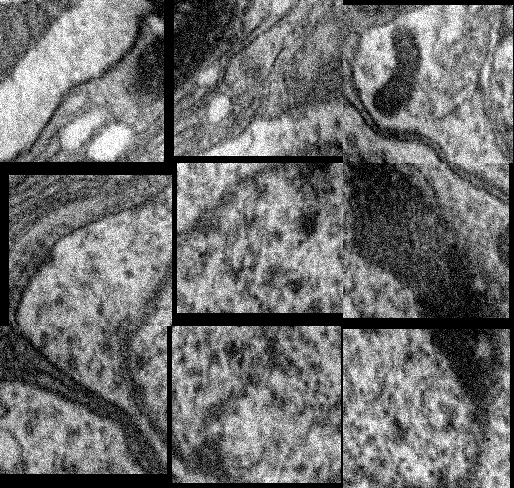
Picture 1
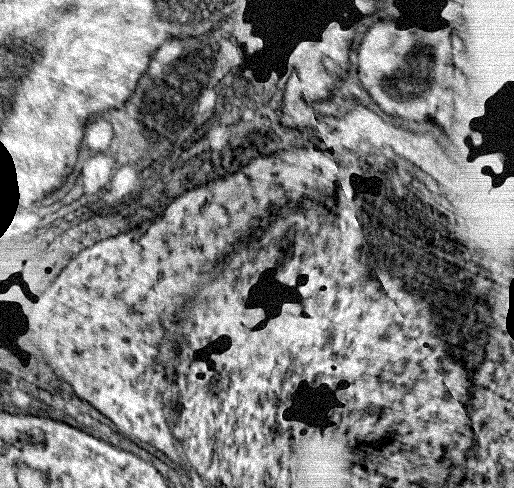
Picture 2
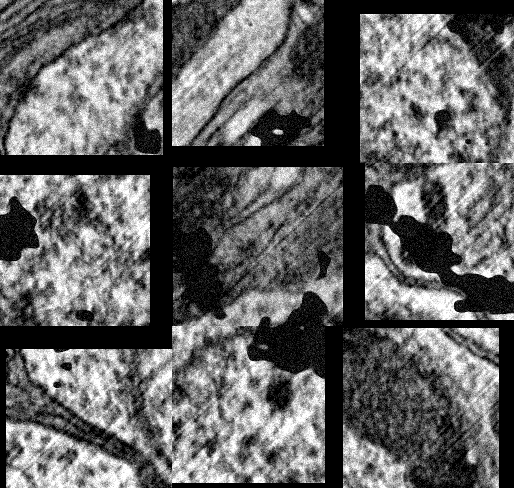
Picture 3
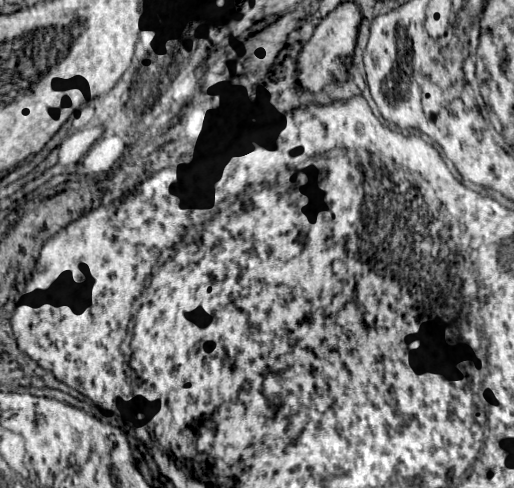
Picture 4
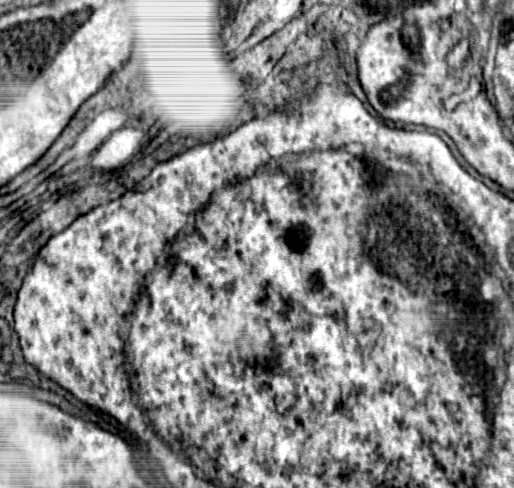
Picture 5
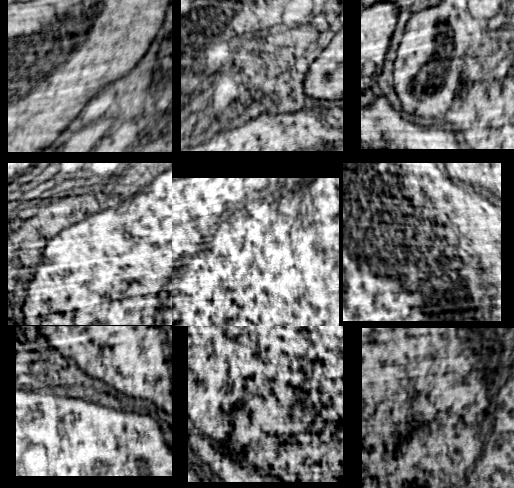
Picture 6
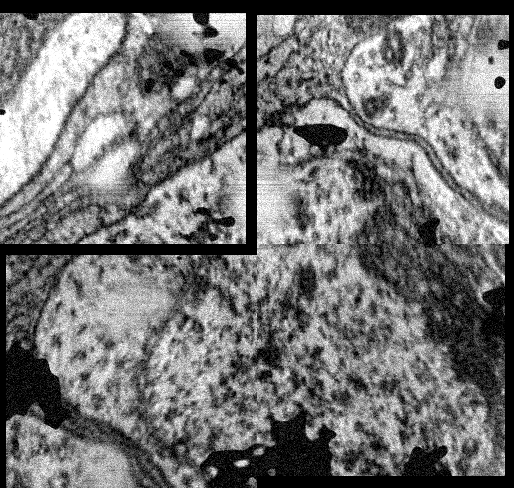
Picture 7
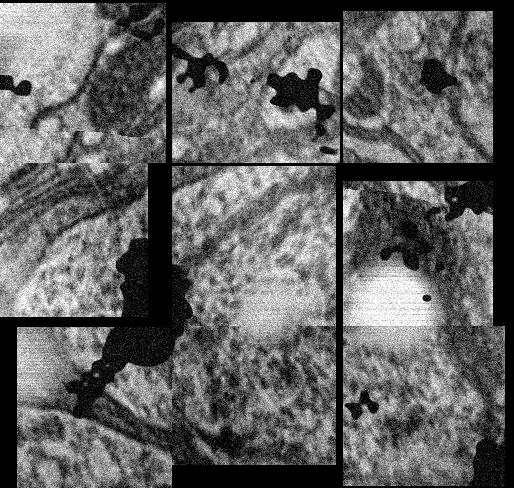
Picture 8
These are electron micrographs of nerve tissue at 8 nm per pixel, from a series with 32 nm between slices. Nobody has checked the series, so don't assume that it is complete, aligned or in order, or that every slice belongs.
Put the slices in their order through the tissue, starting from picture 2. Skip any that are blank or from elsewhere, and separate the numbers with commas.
2, 8, 6, 4, 1, 3, 5, 7

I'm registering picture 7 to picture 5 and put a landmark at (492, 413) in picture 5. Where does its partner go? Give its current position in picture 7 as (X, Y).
(495, 419)

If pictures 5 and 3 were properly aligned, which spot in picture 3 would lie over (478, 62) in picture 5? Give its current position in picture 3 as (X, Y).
(499, 219)

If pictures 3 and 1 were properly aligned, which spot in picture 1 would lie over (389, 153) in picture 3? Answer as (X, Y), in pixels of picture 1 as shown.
(374, 469)

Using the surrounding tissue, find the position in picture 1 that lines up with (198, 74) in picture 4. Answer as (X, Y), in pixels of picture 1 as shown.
(222, 63)

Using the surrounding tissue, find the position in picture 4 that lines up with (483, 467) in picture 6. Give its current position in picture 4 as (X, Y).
(482, 462)

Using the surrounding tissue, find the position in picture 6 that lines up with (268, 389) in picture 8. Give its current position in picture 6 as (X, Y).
(280, 409)

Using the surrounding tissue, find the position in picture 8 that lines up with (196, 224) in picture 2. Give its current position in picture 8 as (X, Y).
(188, 216)

